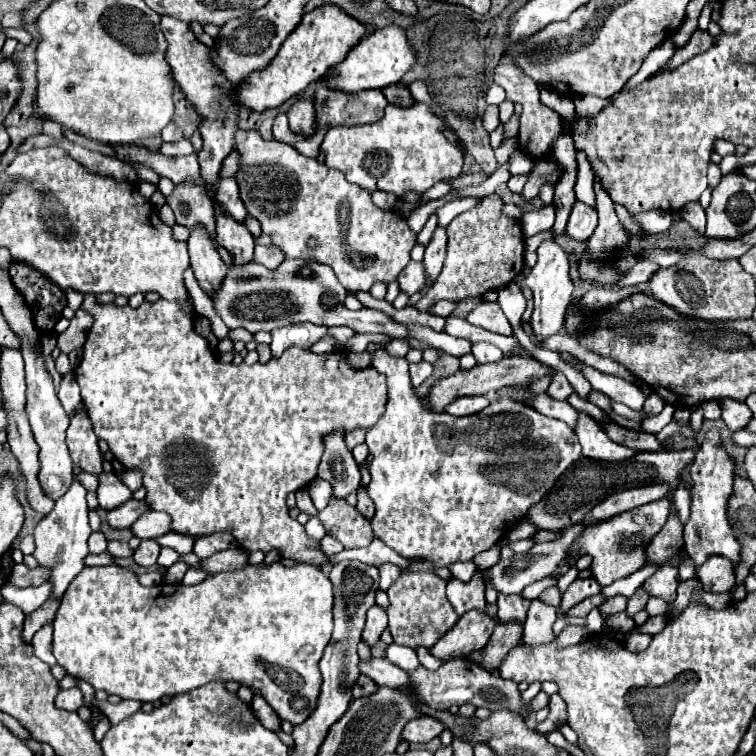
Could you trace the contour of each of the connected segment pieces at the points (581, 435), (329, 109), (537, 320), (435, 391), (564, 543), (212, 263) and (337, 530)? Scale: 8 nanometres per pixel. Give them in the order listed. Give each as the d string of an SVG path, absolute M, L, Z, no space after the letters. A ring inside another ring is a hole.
M580 412L580 424L576 426L576 436L582 444L582 454L590 460L624 462L636 454L636 450L612 442L606 436L606 432L602 432L600 424L584 412Z
M326 80L316 82L316 120L318 126L372 124L384 116L388 100L382 90L346 94L326 88Z
M544 240L538 248L538 262L536 266L530 270L530 274L522 280L524 286L528 286L534 292L534 310L530 316L530 326L534 332L532 344L540 344L542 340L554 336L556 332L560 332L564 328L564 312L570 304L570 296L574 290L574 284L568 276L570 264L568 264L568 256L564 254L564 250L554 242L554 240Z
M504 356L502 360L498 362L492 362L492 364L476 364L474 368L470 370L458 370L450 376L444 376L444 378L438 378L432 388L428 390L424 402L428 404L428 408L432 412L444 412L444 408L456 400L456 398L462 398L462 396L486 396L486 394L494 394L498 392L500 388L504 386L514 386L514 384L524 384L528 380L538 380L542 376L548 376L552 374L552 368L538 362L538 360L528 360L528 356Z
M578 524L578 526L572 526L572 528L566 528L564 534L562 534L562 538L558 538L558 540L554 540L554 542L536 544L528 554L514 554L510 560L500 560L500 562L494 564L492 568L484 570L484 572L482 572L482 578L484 578L486 582L490 582L490 584L496 588L496 592L500 592L500 594L520 594L528 584L532 584L532 582L536 582L536 580L542 580L542 578L550 576L550 574L556 570L556 566L558 566L560 560L564 558L564 552L568 550L568 544L572 544L572 540L574 540L582 530L584 530L584 528L580 528L580 524Z
M204 228L192 230L188 238L188 252L190 252L192 270L200 288L208 296L212 296L222 286L228 266L214 250L214 240L208 240L208 232L204 232Z
M332 498L318 518L326 532L340 540L346 548L362 548L374 540L370 520L366 520L356 506L348 506L344 498Z

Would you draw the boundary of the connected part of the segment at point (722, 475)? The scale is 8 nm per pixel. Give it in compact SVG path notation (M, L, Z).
M712 428L704 434L696 460L690 466L690 476L692 476L692 490L690 490L692 504L690 504L690 518L684 524L684 550L694 560L696 566L704 564L706 558L710 556L724 556L736 568L742 560L740 542L736 540L732 526L728 522L728 500L734 492L734 462L722 446L718 428Z

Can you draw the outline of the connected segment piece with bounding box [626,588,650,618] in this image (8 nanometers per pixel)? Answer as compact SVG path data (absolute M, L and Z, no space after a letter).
M638 588L636 590L636 594L632 596L632 598L628 598L626 612L628 615L633 618L633 616L642 610L644 606L646 606L646 602L648 602L648 598L650 598L650 594L644 590L644 588Z

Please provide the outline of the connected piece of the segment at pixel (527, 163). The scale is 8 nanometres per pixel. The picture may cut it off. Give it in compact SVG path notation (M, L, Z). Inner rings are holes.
M516 150L514 154L510 154L508 164L510 164L510 176L516 176L516 174L530 174L534 162L526 154Z

